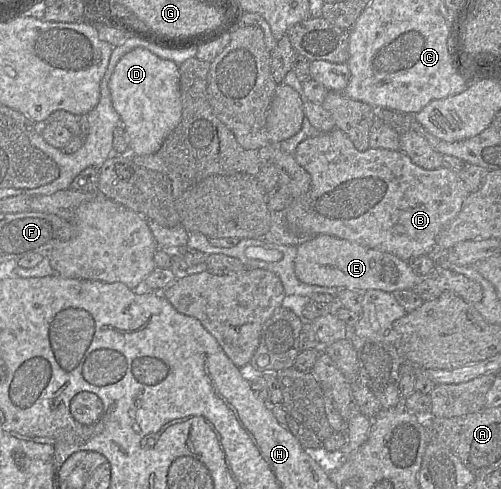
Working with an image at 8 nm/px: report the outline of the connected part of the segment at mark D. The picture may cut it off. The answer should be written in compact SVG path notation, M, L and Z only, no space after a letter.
M136 47L132 49L131 51L127 52L125 55L123 55L122 58L118 61L110 77L108 87L110 91L111 102L112 102L113 108L120 116L124 130L127 132L129 136L128 153L122 153L122 154L128 154L133 158L133 156L135 155L148 155L148 154L153 154L157 152L161 148L166 138L170 135L170 133L177 127L177 125L181 121L182 102L181 102L181 94L180 94L179 66L176 65L171 60L161 59L157 55L150 52L148 49L145 49L143 47Z

